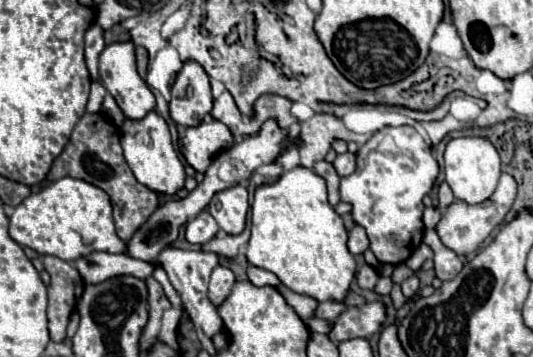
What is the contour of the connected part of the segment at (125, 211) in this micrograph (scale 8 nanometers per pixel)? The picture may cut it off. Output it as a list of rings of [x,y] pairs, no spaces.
[[[83,115],[79,123],[73,129],[73,135],[63,149],[63,153],[55,159],[51,173],[53,179],[61,177],[75,177],[83,179],[87,183],[93,183],[101,187],[113,203],[113,217],[117,227],[117,237],[123,241],[129,241],[133,233],[149,219],[149,215],[157,209],[159,195],[155,191],[149,191],[145,185],[137,183],[133,173],[129,171],[129,165],[123,159],[123,149],[119,145],[119,131],[117,127],[103,119],[101,115]]]

